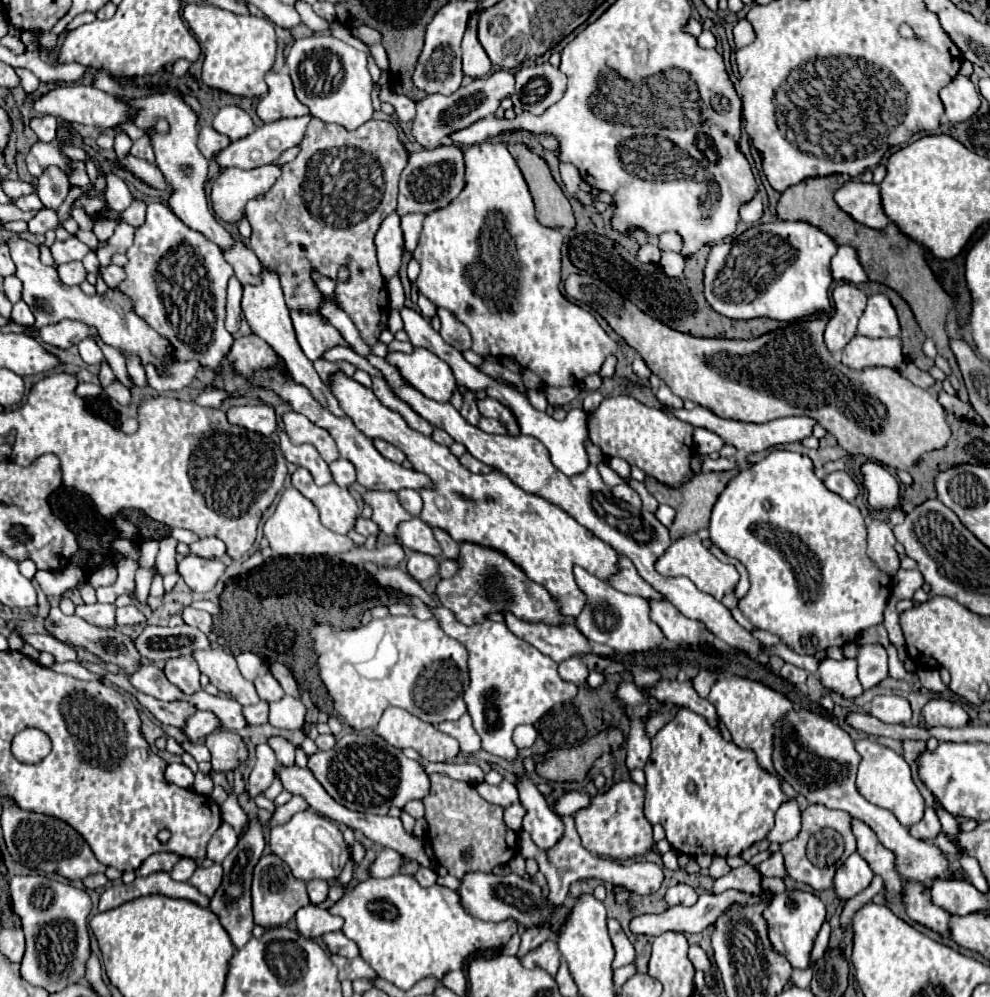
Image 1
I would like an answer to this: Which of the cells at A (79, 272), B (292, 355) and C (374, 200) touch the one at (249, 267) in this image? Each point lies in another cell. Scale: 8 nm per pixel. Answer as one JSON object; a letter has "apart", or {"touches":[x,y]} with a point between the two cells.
{"A":"apart","B":{"touches":[257,283]},"C":{"touches":[256,257]}}

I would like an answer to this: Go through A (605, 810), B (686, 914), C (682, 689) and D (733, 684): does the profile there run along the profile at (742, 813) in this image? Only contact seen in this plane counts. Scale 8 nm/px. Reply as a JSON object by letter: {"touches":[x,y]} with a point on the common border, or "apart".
{"A":{"touches":[643,808]},"B":"apart","C":{"touches":[700,715]},"D":{"touches":[756,756]}}

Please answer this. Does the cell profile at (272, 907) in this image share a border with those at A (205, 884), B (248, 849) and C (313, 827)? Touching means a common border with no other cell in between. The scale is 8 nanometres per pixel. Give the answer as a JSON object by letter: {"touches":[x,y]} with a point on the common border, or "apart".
{"A":"apart","B":{"touches":[251,891]},"C":{"touches":[289,867]}}

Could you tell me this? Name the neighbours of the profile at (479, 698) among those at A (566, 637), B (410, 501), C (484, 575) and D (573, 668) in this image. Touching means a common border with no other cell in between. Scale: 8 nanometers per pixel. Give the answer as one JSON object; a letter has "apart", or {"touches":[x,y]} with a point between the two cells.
{"A":{"touches":[529,643]},"B":"apart","C":{"touches":[459,619]},"D":{"touches":[565,679]}}

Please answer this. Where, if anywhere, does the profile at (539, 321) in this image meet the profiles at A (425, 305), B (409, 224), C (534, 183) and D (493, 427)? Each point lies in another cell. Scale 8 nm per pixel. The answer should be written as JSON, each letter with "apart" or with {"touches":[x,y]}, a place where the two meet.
{"A":{"touches":[428,299]},"B":{"touches":[420,233]},"C":{"touches":[529,190]},"D":"apart"}

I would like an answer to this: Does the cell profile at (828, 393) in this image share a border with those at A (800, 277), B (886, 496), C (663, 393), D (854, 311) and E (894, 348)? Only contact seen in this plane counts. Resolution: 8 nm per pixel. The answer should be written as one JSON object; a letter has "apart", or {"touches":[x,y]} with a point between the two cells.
{"A":{"touches":[806,317]},"B":{"touches":[881,462]},"C":{"touches":[672,390]},"D":{"touches":[826,344]},"E":{"touches":[866,367]}}

